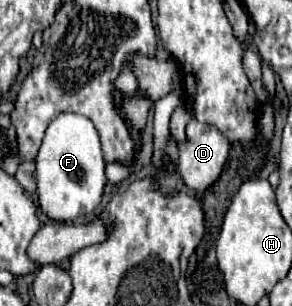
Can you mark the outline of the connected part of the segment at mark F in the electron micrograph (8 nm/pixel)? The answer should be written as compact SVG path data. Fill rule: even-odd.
M76 114L56 116L46 128L36 158L38 204L42 212L56 222L78 222L90 216L100 204L106 186L104 166L100 138L94 124L88 118Z

